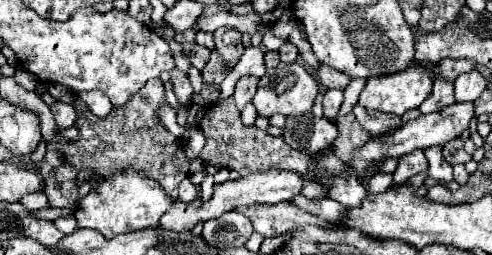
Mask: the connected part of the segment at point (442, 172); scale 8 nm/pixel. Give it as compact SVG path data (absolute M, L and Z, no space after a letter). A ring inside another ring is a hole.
M429 147L425 149L425 155L429 159L429 175L437 181L451 181L453 179L453 167L443 159L441 147Z

